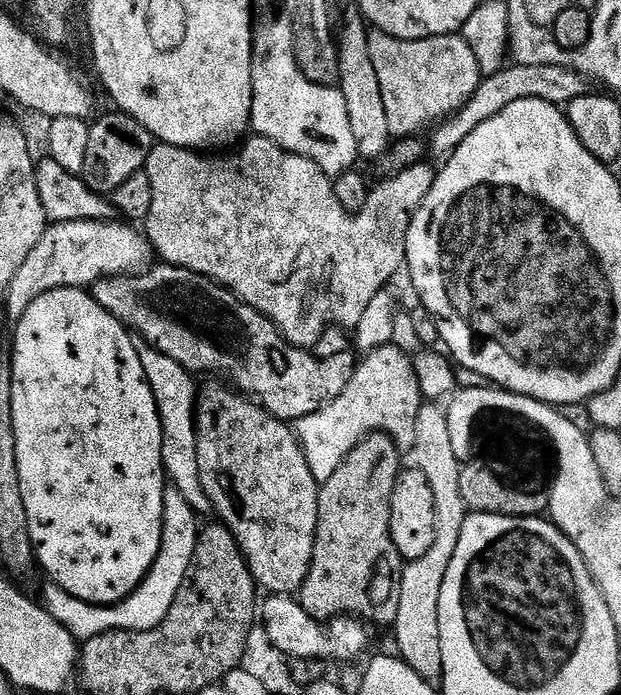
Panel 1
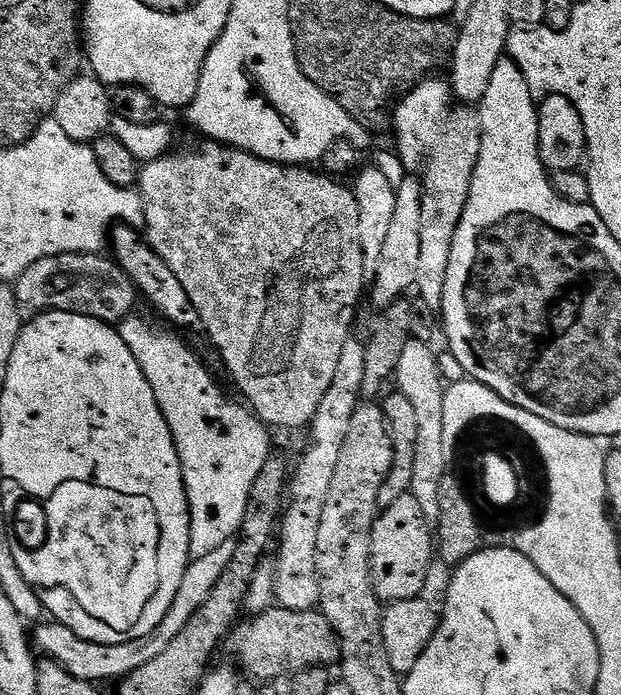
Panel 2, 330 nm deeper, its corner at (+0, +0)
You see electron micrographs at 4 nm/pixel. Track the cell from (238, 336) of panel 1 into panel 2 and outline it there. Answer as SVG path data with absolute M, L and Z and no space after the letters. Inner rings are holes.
M75 252L42 258L32 263L15 281L13 292L19 312L30 321L42 312L82 314L103 324L119 325L133 315L132 303L138 300L138 289L115 259L104 254Z

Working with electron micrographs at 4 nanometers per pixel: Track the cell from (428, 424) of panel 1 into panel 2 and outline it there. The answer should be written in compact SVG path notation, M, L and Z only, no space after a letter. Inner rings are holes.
M412 339L408 343L406 350L402 350L402 358L398 358L394 384L398 391L406 394L406 399L412 404L418 421L418 446L414 446L414 466L410 473L410 479L412 479L410 495L418 498L418 506L422 506L422 514L426 514L428 523L434 526L438 522L438 486L442 486L442 478L449 475L450 469L446 462L446 449L442 443L442 414L444 413L446 381L440 375L440 361L437 353L435 351L432 353L428 348L431 347L423 340Z

